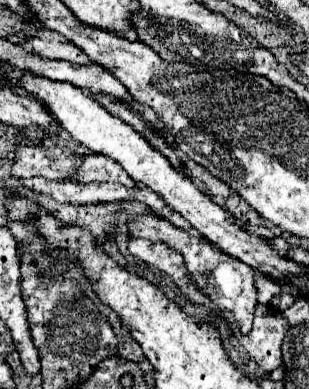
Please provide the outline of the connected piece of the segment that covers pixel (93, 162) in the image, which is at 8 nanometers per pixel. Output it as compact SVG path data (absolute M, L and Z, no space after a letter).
M87 154L83 156L83 164L77 170L77 174L71 178L79 184L87 182L119 182L123 186L135 186L133 180L129 180L127 172L121 170L121 166L101 154Z

